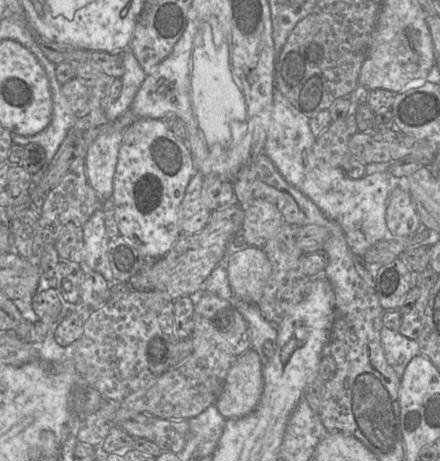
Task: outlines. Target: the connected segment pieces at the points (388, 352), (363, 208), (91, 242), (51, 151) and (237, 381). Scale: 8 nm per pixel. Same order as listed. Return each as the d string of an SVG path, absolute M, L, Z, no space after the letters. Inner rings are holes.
M385 326L380 330L380 339L387 363L401 378L411 359L421 354L418 341L409 339L400 332L391 331Z
M278 89L274 90L273 104L264 154L270 158L289 184L305 194L326 216L341 226L349 248L358 258L362 258L372 245L390 235L385 213L389 194L396 186L396 179L387 170L369 170L369 167L368 173L362 178L348 178L339 167L331 167L317 156L315 152L316 137L309 126L310 118L294 108Z
M102 208L96 210L83 226L83 261L100 273L109 283L116 283L109 259L105 214Z
M59 82L58 84L61 87L60 93L62 96L59 96L59 100L54 101L50 124L43 131L33 136L12 134L13 144L22 146L38 144L45 150L45 164L37 174L32 175L34 179L46 172L59 146L77 118L77 114L73 112L68 100L62 93L62 85Z
M250 348L232 364L214 403L225 419L241 418L257 407L263 393L262 369L257 352Z

